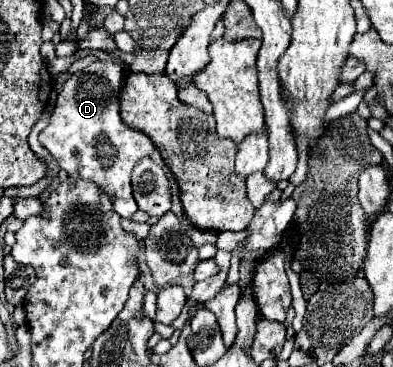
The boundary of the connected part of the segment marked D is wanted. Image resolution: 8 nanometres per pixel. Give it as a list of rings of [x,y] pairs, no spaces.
[[[95,61],[83,71],[73,73],[59,91],[51,121],[39,133],[39,141],[57,159],[61,169],[95,181],[111,197],[113,209],[121,217],[131,219],[139,211],[131,195],[131,171],[141,157],[151,155],[155,145],[143,131],[131,129],[119,117],[123,75],[125,69],[111,61]]]

